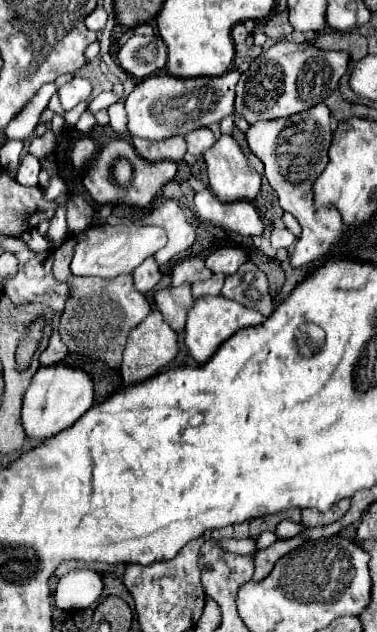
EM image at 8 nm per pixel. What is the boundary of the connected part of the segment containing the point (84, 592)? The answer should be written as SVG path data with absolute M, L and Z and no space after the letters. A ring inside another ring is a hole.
M73 569L63 575L55 589L55 605L59 609L85 609L93 605L101 595L103 583L99 573L89 569Z

